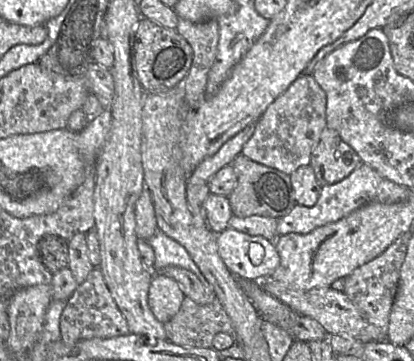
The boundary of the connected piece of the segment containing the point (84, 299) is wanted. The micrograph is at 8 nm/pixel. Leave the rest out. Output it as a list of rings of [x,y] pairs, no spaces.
[[[94,267],[66,302],[60,317],[61,341],[74,345],[81,340],[112,338],[130,333],[128,324],[105,283],[102,272]]]

